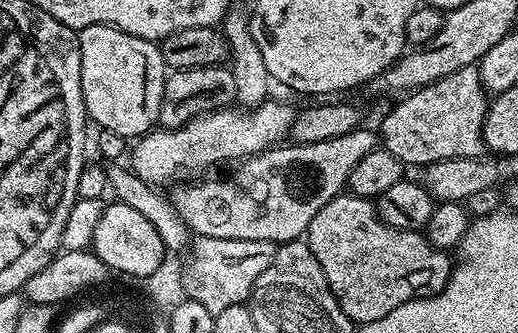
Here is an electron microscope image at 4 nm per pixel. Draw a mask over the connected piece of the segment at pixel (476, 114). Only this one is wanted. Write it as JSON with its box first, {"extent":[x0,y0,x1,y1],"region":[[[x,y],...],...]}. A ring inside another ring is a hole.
{"extent":[379,65,487,167],"region":[[[468,65],[435,83],[424,85],[422,89],[414,89],[398,101],[401,102],[381,121],[379,141],[387,151],[391,151],[391,155],[395,155],[406,167],[413,167],[413,165],[424,167],[443,159],[455,159],[454,154],[461,153],[461,149],[457,149],[457,133],[477,133],[477,129],[483,131],[487,90],[481,82],[477,65]],[[465,121],[477,121],[477,129],[465,129]]]}

